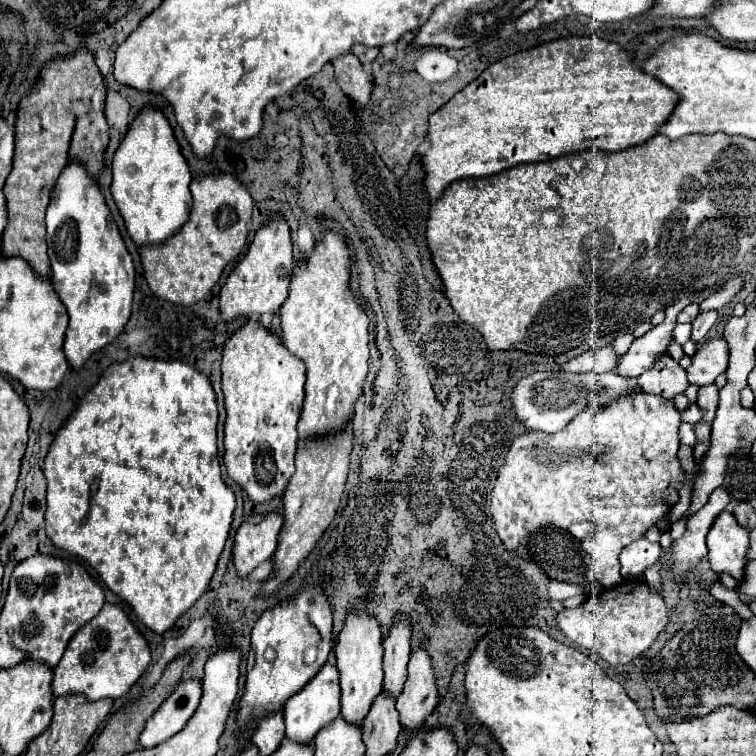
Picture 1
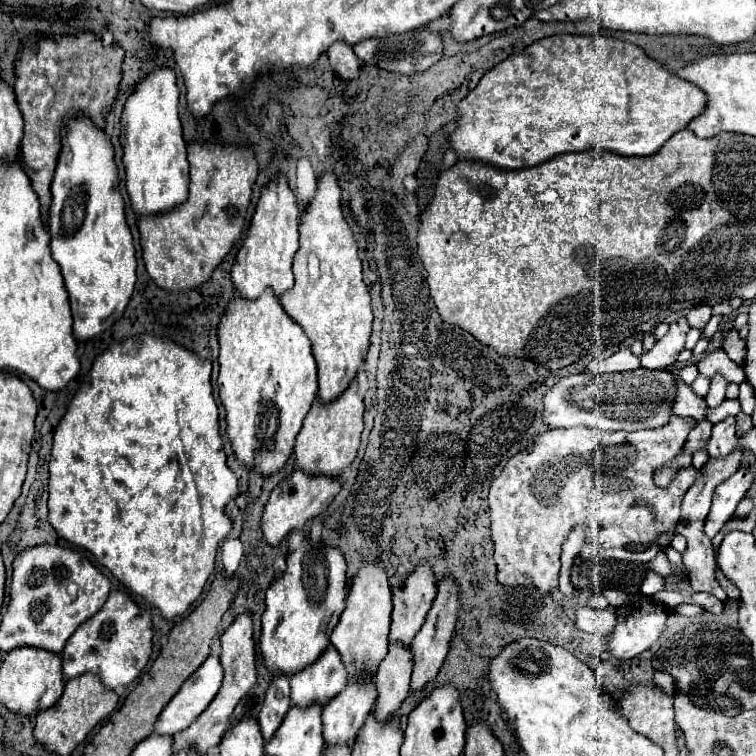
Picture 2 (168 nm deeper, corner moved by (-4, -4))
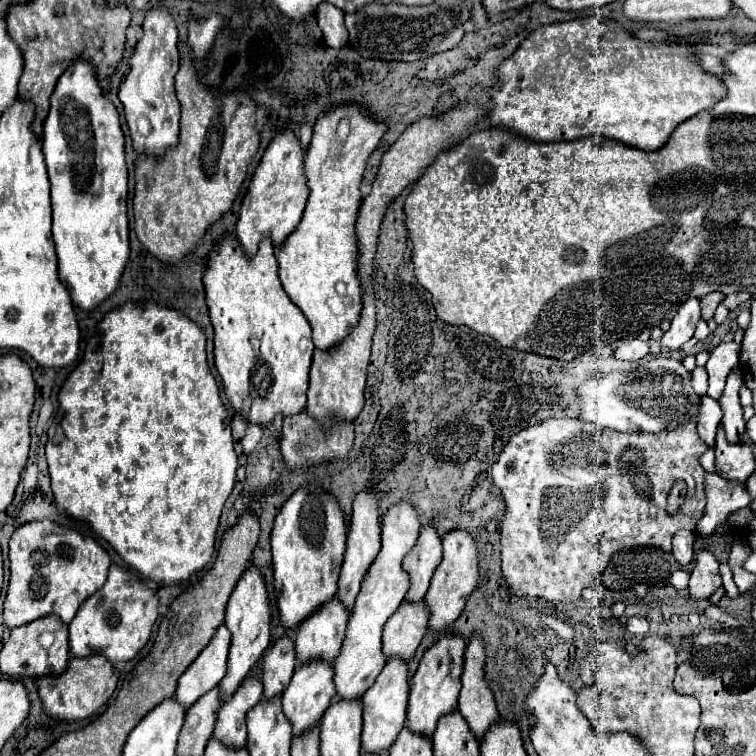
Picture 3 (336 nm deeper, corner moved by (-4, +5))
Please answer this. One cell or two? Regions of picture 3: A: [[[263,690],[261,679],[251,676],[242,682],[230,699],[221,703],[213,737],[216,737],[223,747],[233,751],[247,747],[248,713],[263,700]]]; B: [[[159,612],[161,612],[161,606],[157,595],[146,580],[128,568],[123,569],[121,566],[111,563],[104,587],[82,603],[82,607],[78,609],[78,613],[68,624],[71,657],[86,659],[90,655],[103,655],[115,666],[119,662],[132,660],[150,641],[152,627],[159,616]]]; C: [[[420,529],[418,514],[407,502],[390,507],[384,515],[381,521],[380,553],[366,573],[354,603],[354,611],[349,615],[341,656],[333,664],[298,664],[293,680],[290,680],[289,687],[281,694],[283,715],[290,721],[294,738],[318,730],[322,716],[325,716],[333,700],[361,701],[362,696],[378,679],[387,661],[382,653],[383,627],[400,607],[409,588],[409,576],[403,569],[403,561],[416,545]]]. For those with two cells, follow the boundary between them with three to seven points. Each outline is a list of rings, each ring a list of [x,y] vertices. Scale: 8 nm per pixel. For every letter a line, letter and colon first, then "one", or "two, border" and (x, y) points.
A: one
B: one
C: two, border (333, 664), (333, 682), (334, 699)

